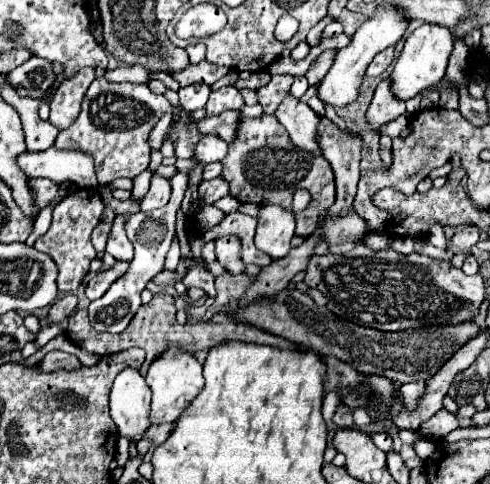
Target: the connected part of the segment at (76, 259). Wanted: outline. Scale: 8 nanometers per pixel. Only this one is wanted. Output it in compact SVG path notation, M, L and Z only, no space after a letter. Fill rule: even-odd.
M77 188L77 192L65 196L55 208L53 208L53 222L47 234L43 234L37 240L37 248L45 254L49 254L57 268L59 268L59 276L57 276L57 288L61 292L75 292L83 278L89 272L89 264L91 260L97 256L93 244L91 244L91 232L93 228L101 222L101 214L103 214L103 202L101 202L101 194L97 190L85 190L85 188Z

